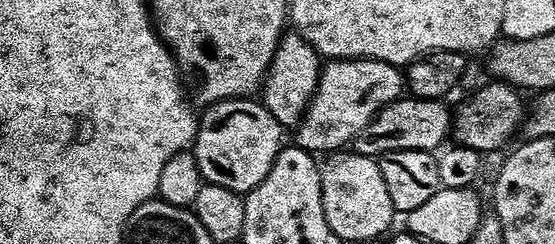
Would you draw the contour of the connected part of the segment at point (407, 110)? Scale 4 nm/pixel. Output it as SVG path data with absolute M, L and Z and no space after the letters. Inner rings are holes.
M402 97L384 111L379 111L376 120L362 129L354 144L355 154L376 159L386 153L399 151L439 152L449 142L447 139L454 131L454 115L451 110L448 112L448 105L439 99Z

